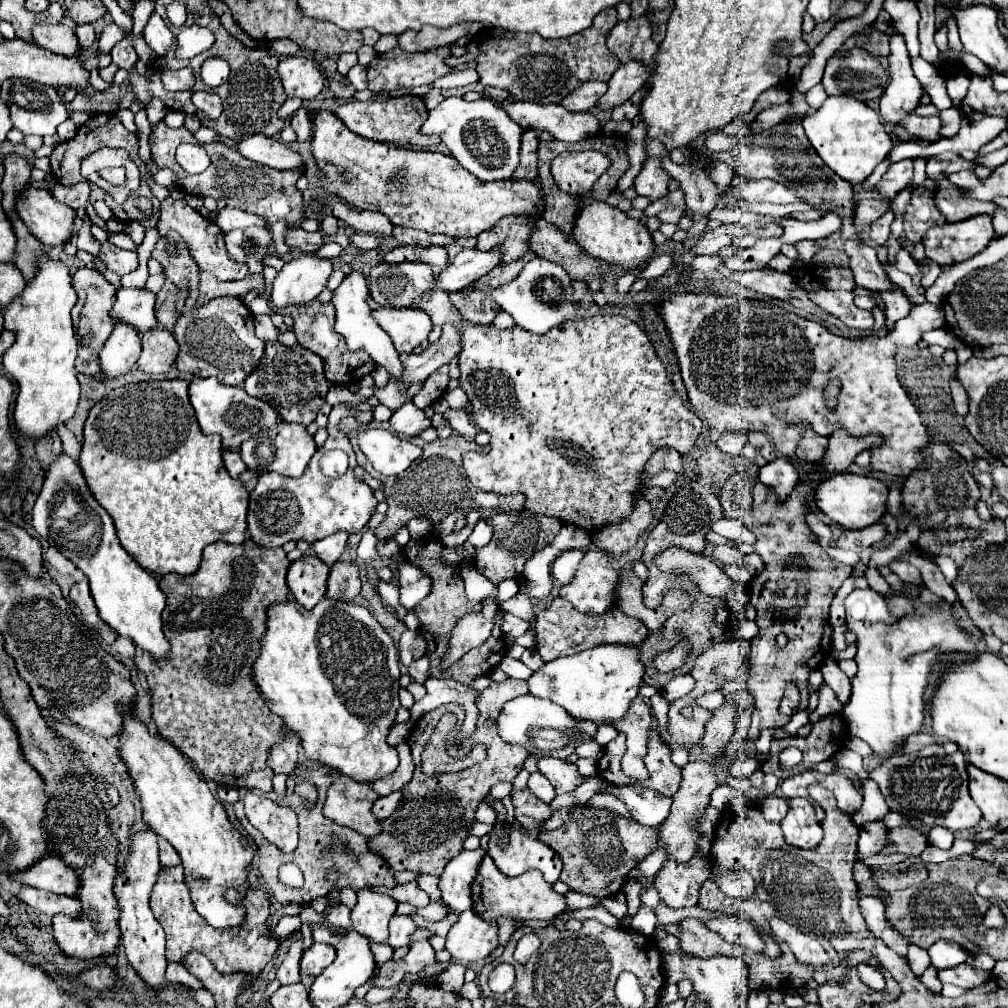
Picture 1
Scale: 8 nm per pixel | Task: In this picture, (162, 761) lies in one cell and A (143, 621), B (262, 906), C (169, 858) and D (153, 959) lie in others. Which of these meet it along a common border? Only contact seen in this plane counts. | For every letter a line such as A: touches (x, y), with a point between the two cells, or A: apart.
A: apart
B: touches (223, 897)
C: touches (172, 846)
D: touches (153, 831)

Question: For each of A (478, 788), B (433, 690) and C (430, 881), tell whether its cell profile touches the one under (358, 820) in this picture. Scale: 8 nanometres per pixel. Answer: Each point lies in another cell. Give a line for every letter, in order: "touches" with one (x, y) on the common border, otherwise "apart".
A: touches (378, 831)
B: apart
C: apart

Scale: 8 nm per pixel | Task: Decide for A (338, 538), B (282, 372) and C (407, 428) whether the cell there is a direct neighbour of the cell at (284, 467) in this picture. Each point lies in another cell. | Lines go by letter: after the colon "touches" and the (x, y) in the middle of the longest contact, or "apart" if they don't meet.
A: apart
B: touches (295, 422)
C: apart

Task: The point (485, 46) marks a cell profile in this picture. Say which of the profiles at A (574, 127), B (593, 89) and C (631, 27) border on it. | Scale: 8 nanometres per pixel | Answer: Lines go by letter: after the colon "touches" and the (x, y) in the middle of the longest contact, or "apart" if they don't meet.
A: touches (535, 102)
B: touches (580, 86)
C: touches (606, 45)

